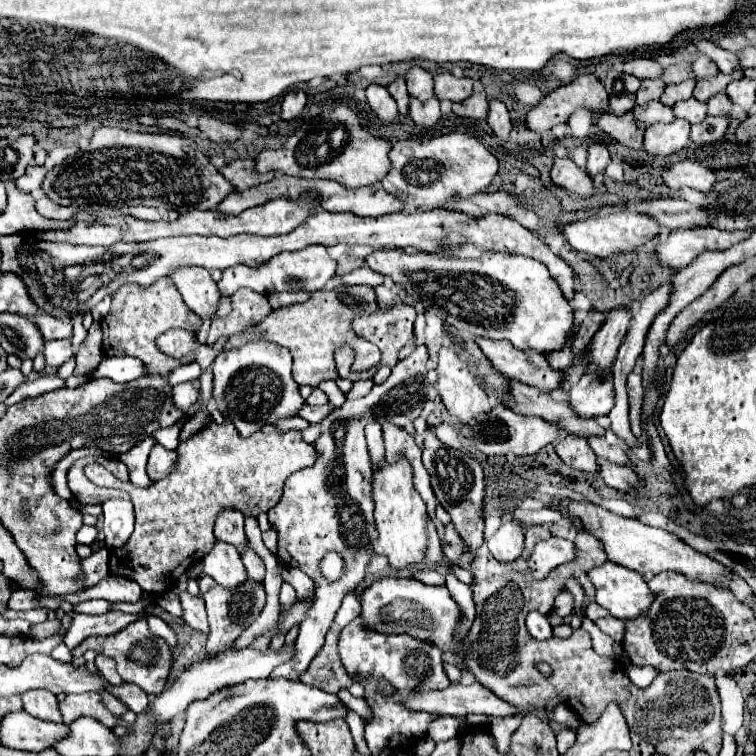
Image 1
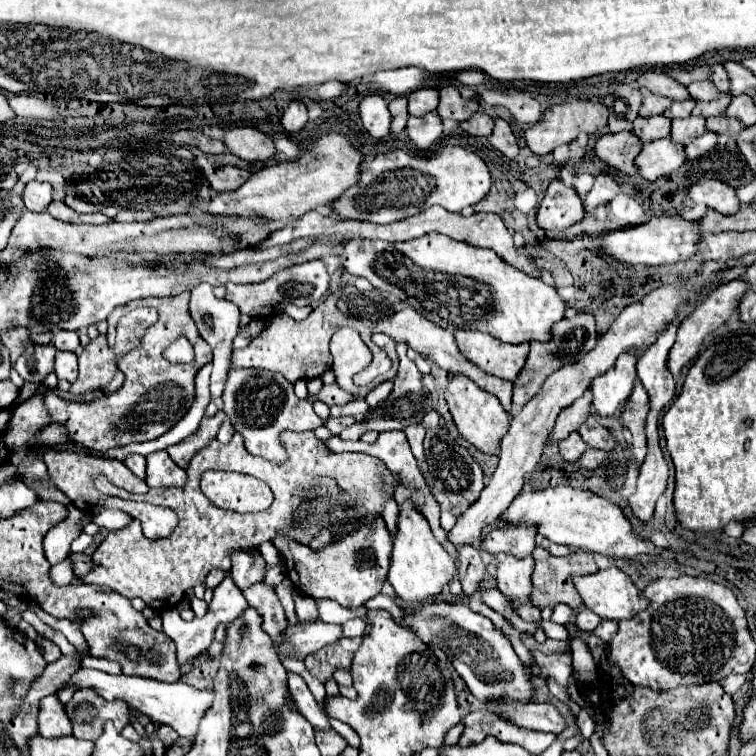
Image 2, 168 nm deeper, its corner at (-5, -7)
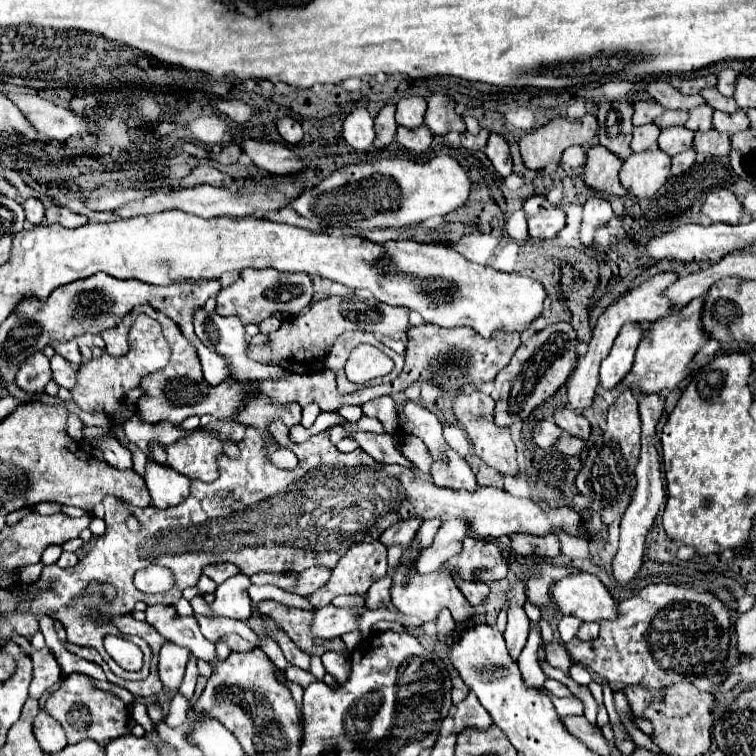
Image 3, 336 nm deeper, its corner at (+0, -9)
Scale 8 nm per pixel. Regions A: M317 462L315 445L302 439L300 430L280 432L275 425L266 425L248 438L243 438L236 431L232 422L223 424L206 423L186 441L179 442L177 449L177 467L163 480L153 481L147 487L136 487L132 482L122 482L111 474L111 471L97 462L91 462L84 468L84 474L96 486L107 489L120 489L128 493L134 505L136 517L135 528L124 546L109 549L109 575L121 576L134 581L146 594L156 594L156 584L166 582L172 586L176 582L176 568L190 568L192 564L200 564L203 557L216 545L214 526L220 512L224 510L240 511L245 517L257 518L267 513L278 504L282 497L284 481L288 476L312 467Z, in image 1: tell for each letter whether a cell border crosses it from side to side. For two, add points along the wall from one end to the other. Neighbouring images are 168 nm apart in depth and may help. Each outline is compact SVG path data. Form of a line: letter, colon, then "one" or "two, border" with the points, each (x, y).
A: one

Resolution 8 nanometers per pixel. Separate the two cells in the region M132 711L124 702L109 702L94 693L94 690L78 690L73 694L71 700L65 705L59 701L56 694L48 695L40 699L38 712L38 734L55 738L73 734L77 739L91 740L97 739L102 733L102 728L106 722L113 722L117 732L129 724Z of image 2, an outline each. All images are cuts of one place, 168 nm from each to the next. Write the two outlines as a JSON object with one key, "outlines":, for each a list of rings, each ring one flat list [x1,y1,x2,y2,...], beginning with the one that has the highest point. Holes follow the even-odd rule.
{"outlines":[[[78,690,65,704,72,723,72,734,77,739,97,739,106,722,113,722,117,732,129,724,132,711,124,702,109,702,94,693,94,690]],[[56,694,40,699,38,712,38,734,55,738,72,734,72,723,66,707]]]}

